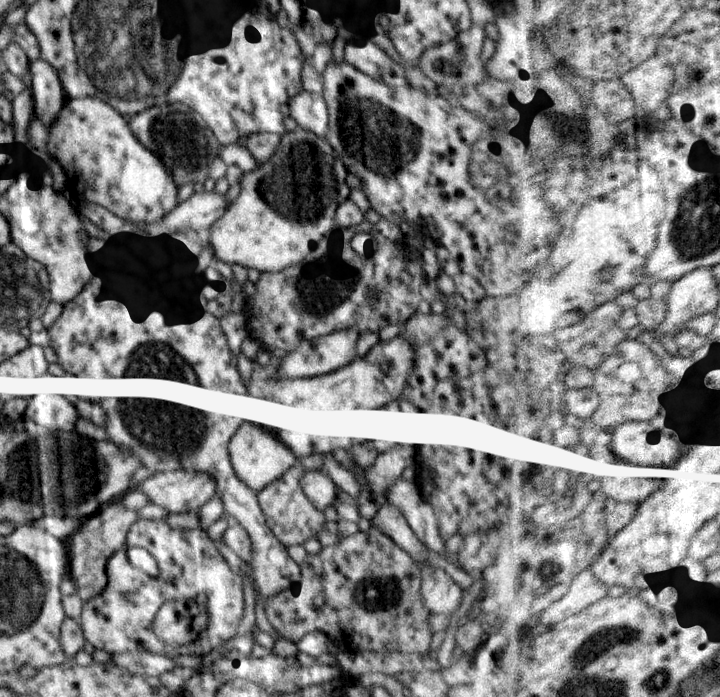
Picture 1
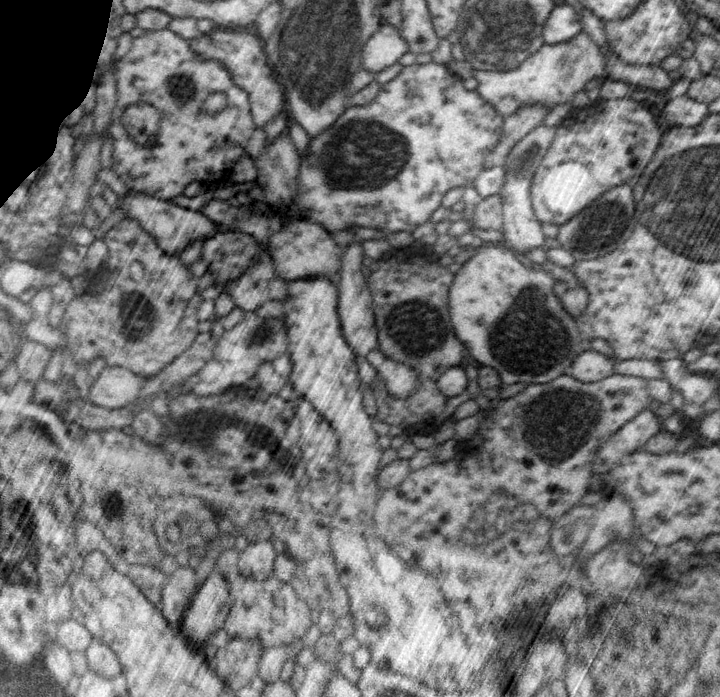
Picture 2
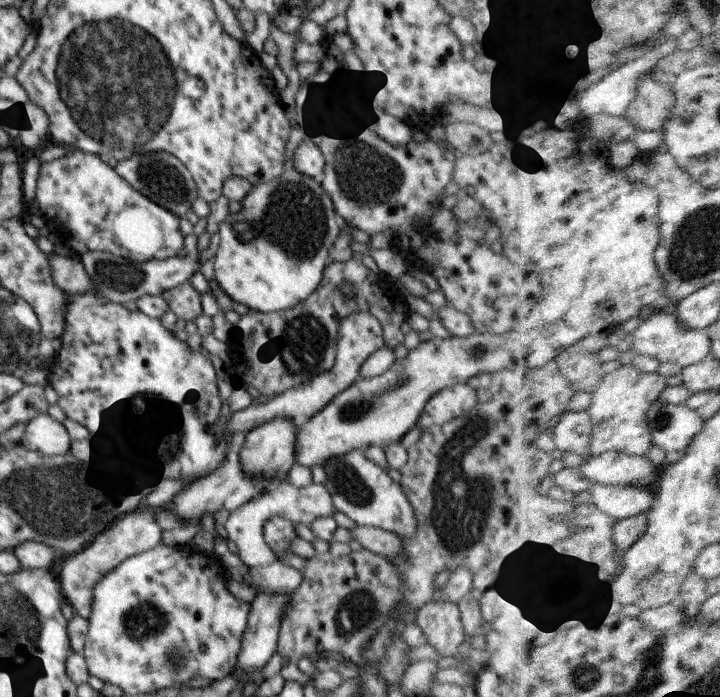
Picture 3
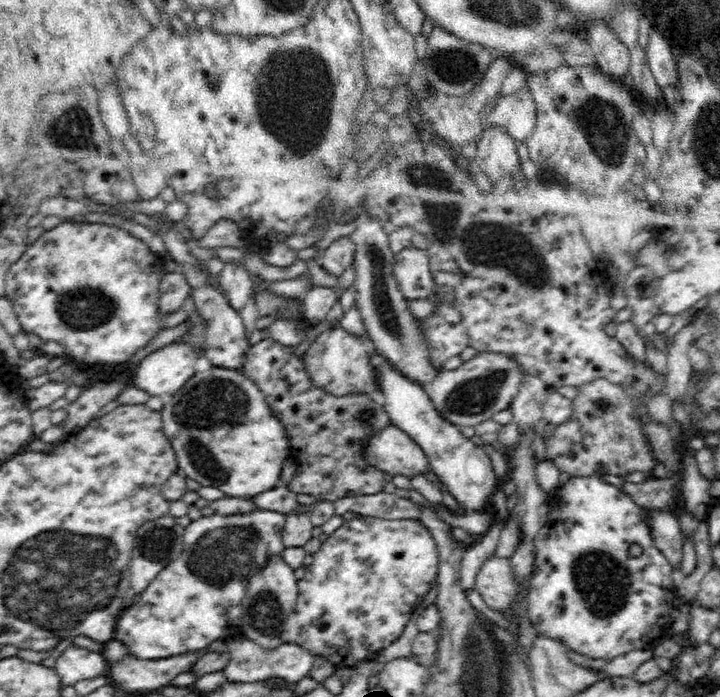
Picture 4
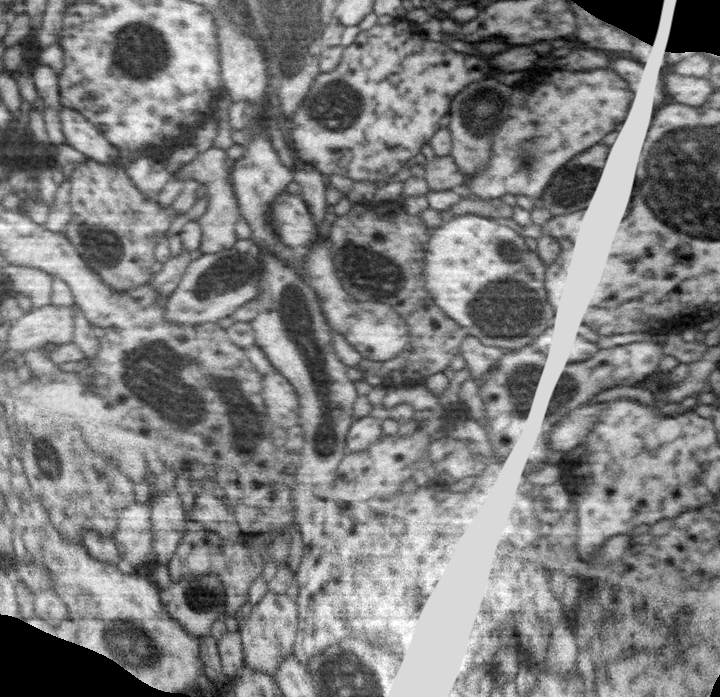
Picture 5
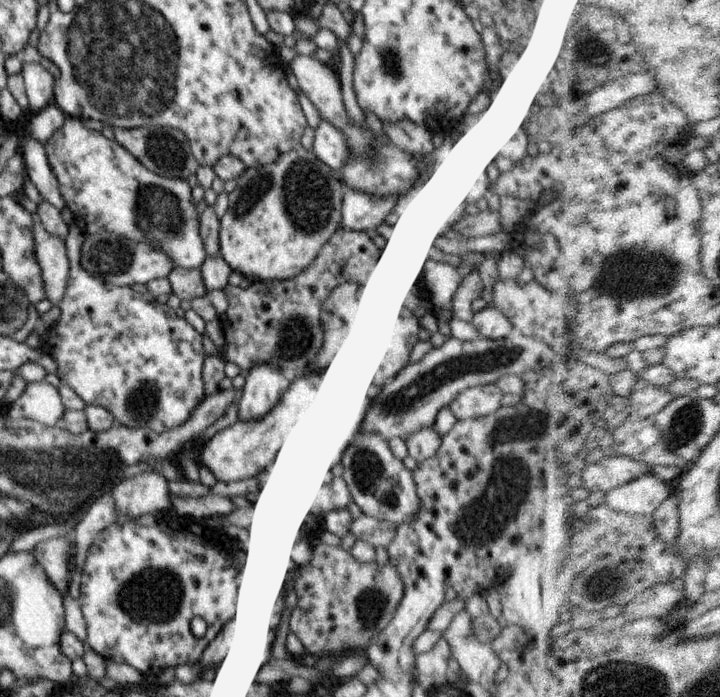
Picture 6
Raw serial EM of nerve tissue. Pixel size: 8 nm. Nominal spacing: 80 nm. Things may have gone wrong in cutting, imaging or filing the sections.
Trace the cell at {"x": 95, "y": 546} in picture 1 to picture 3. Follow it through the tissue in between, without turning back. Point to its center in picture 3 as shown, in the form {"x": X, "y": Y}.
{"x": 130, "y": 535}

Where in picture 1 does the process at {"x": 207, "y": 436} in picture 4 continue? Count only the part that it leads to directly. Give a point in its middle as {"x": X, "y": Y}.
{"x": 285, "y": 208}

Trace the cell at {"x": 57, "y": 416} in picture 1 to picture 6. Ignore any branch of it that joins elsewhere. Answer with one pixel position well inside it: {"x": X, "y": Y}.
{"x": 42, "y": 402}

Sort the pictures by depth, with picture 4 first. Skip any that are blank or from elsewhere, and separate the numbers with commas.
4, 6, 5, 3, 2, 1

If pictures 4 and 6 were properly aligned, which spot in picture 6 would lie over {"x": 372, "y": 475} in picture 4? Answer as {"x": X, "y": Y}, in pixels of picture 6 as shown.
{"x": 236, "y": 354}

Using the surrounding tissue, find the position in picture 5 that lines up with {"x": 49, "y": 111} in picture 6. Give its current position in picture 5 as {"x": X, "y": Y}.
{"x": 668, "y": 89}

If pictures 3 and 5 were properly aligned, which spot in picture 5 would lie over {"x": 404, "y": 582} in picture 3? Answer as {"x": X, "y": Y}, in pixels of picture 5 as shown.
{"x": 109, "y": 308}

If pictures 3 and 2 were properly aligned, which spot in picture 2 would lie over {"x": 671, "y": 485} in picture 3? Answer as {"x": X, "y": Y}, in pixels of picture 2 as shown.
{"x": 186, "y": 639}

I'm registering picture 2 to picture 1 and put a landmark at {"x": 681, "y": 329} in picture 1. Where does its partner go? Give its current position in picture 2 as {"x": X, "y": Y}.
{"x": 306, "y": 681}

